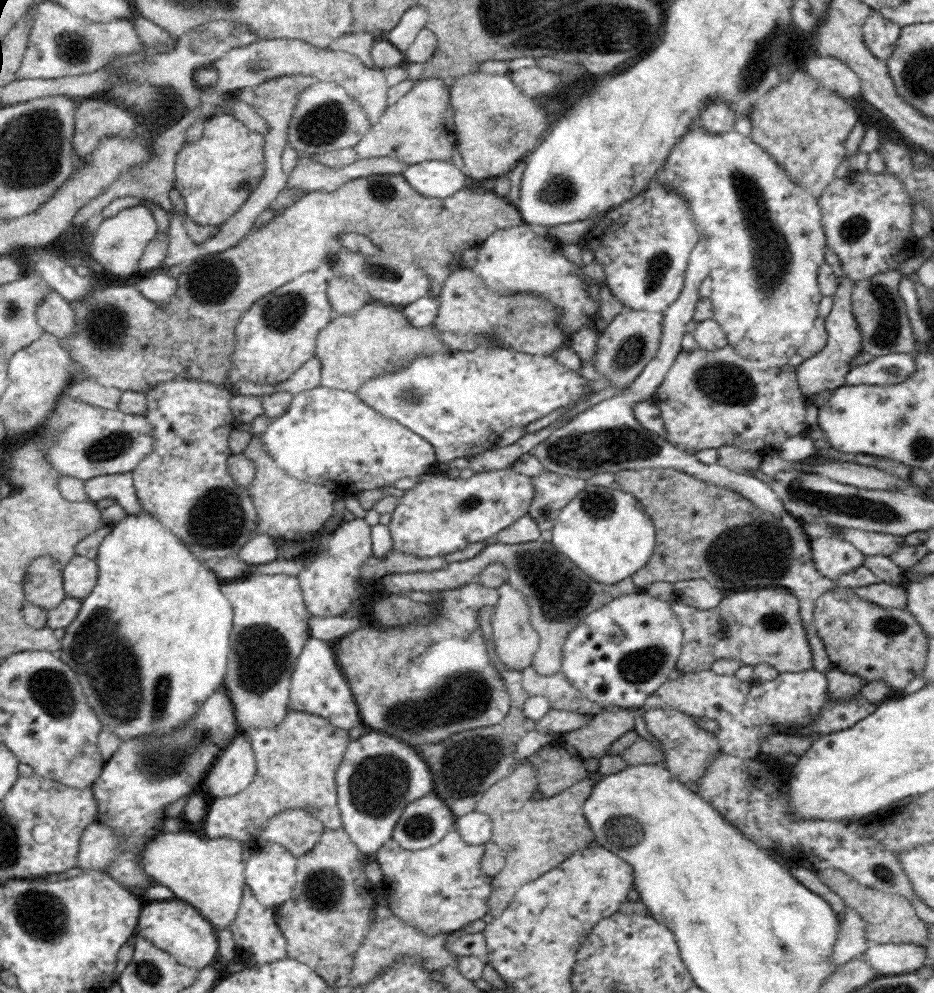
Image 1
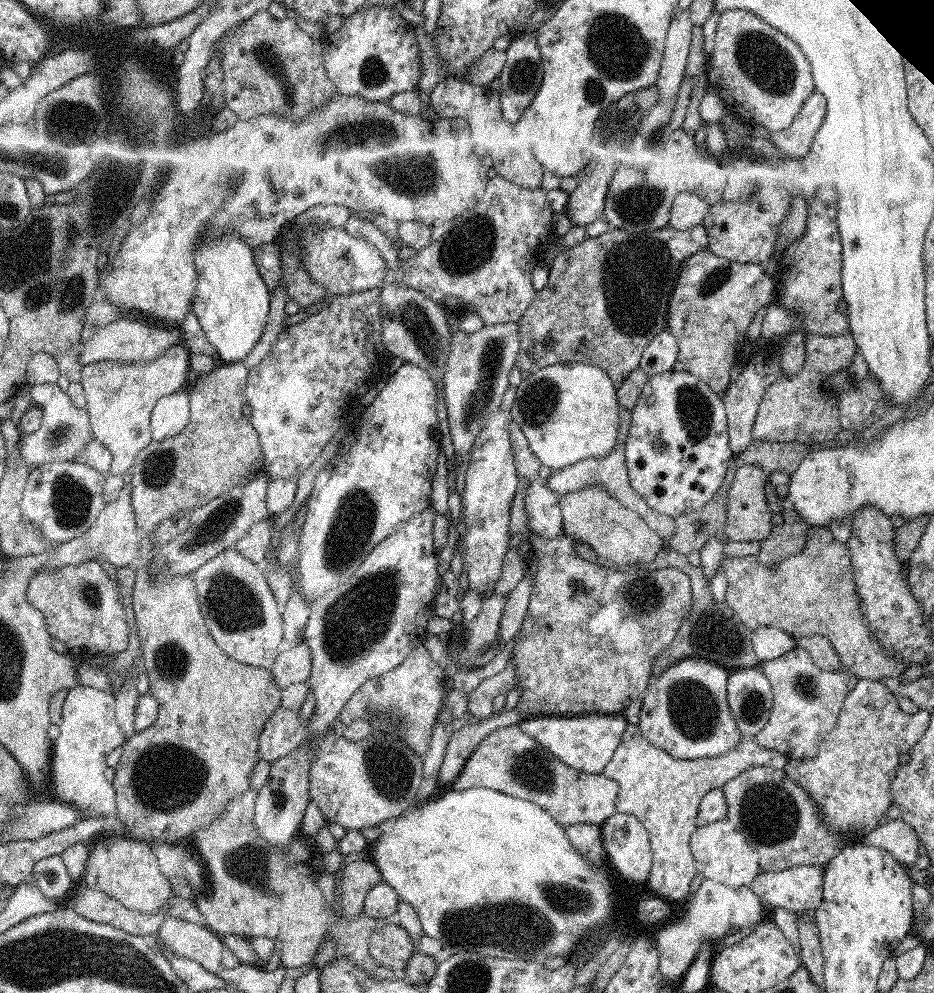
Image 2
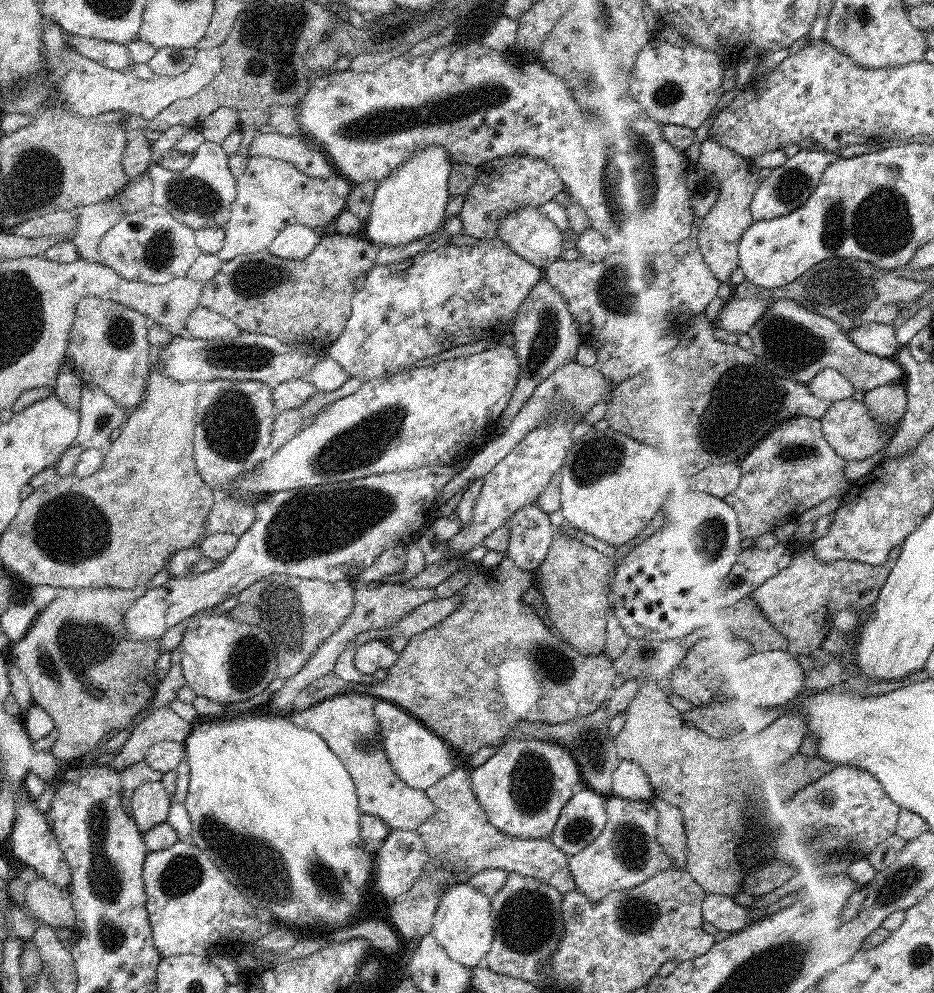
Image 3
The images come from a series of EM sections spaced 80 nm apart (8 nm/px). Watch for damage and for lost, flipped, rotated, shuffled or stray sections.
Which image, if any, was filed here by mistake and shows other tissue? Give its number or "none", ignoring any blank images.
none

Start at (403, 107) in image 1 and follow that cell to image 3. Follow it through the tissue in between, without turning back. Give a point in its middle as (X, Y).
(272, 195)

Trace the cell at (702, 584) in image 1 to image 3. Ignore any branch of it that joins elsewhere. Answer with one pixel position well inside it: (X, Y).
(722, 480)

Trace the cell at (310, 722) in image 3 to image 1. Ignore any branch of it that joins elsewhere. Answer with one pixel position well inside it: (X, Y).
(270, 635)

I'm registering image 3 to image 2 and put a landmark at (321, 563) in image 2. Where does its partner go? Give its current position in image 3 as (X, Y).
(326, 450)

